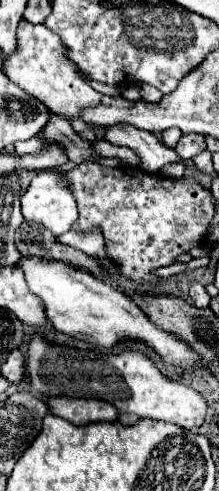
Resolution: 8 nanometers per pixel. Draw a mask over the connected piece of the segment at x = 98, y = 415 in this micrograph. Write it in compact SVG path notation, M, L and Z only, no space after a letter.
M51 398L51 412L59 418L65 418L73 424L91 424L91 422L117 422L117 408L109 402L95 398Z

